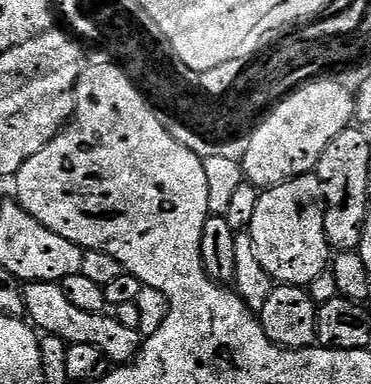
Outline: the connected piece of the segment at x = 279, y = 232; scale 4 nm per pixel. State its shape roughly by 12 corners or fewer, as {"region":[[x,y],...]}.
{"region":[[317,175],[259,195],[248,229],[278,284],[327,271]]}

